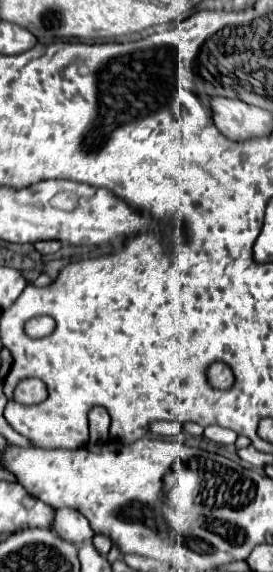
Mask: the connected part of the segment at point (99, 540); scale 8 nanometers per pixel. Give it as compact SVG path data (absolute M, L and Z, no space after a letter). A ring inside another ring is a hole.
M96 534L93 537L93 544L99 553L106 556L111 550L113 543L109 537L105 535Z

